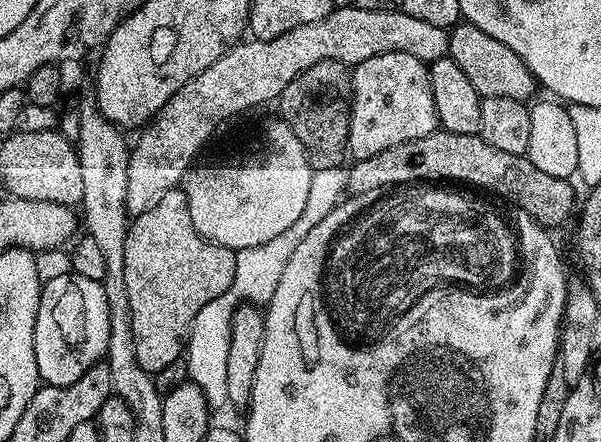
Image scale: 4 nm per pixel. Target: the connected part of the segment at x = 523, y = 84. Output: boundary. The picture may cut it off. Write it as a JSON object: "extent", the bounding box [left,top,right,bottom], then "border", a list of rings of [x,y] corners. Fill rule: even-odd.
{"extent":[447,21,538,102],"border":[[[461,21],[451,27],[448,35],[447,57],[452,58],[454,64],[458,64],[458,68],[462,68],[462,72],[466,72],[466,76],[470,76],[470,84],[474,84],[474,88],[480,93],[481,98],[510,96],[510,100],[523,102],[531,99],[533,97],[531,94],[538,90],[535,76],[530,72],[530,68],[526,68],[526,64],[522,64],[522,56],[518,56],[518,52],[513,52],[511,48],[506,48],[506,44],[502,44],[502,40],[494,40],[494,36],[486,36],[486,32],[482,32],[470,22]]]}

